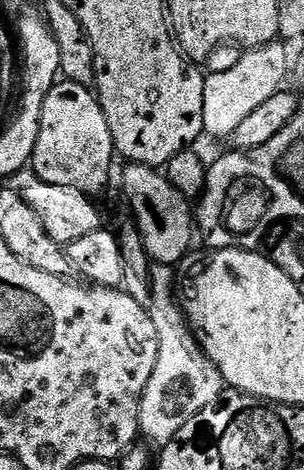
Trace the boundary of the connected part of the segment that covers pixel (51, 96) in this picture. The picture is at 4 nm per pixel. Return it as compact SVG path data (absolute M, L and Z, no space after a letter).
M69 81L55 83L44 101L32 170L52 185L80 189L85 195L98 197L110 183L110 166L114 159L112 133L108 121L104 121L97 94L91 88Z

